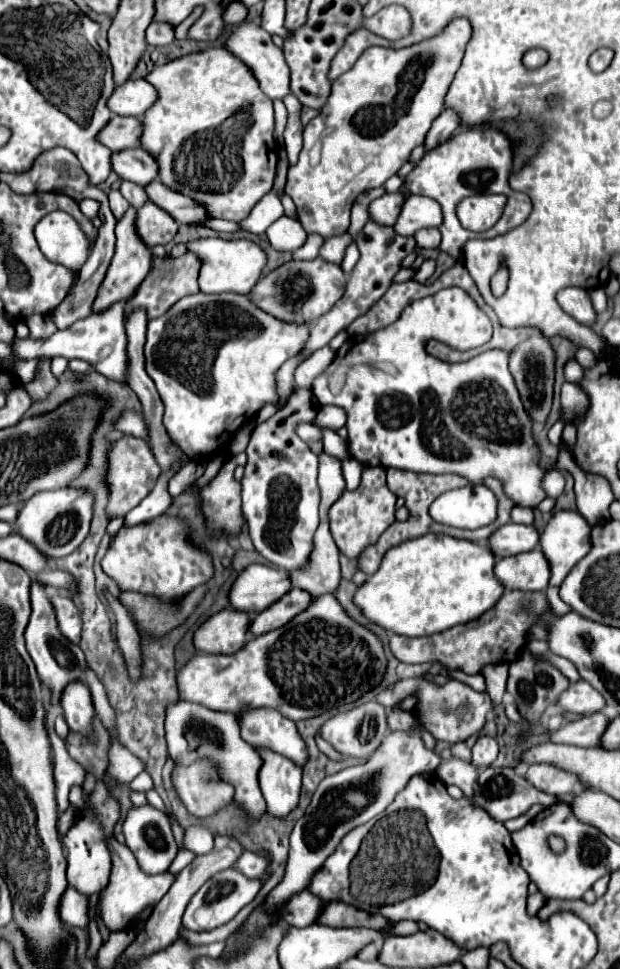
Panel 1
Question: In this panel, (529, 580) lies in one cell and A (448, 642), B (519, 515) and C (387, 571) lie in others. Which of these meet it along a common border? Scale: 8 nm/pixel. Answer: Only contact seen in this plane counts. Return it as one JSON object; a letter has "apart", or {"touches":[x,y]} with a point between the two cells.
{"A":{"touches":[524,591]},"B":"apart","C":{"touches":[495,575]}}

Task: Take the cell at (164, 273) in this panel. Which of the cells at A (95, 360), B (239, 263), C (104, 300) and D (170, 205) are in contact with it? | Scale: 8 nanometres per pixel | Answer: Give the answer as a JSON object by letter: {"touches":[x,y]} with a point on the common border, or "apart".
{"A":{"touches":[125,305]},"B":{"touches":[200,266]},"C":{"touches":[146,274]},"D":"apart"}

